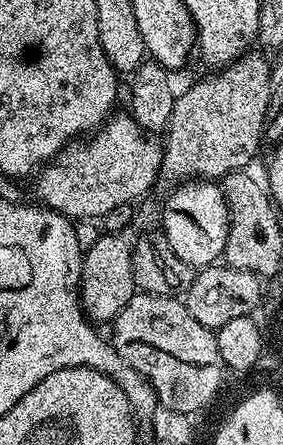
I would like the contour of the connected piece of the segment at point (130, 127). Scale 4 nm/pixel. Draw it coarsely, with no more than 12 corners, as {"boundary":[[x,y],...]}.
{"boundary":[[128,112],[32,178],[47,209],[104,219],[158,184],[163,145]]}

